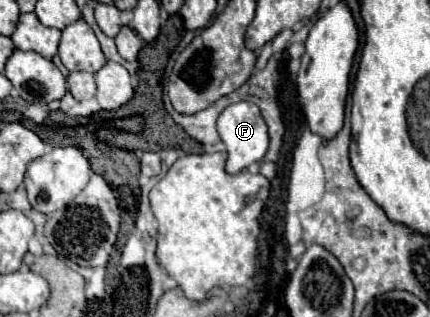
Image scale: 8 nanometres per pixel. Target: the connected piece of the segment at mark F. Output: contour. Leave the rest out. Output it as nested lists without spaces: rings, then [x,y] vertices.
[[[238,101],[238,103],[228,105],[218,117],[218,133],[228,149],[226,171],[230,175],[240,173],[242,169],[246,169],[248,165],[256,161],[262,161],[268,151],[268,127],[266,127],[266,121],[262,119],[258,105],[252,101]]]

